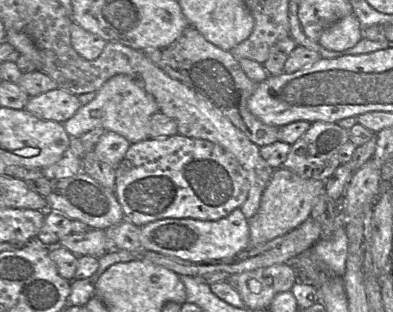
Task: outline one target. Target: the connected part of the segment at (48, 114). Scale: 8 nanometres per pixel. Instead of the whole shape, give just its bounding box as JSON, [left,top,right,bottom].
[24,88,81,123]

